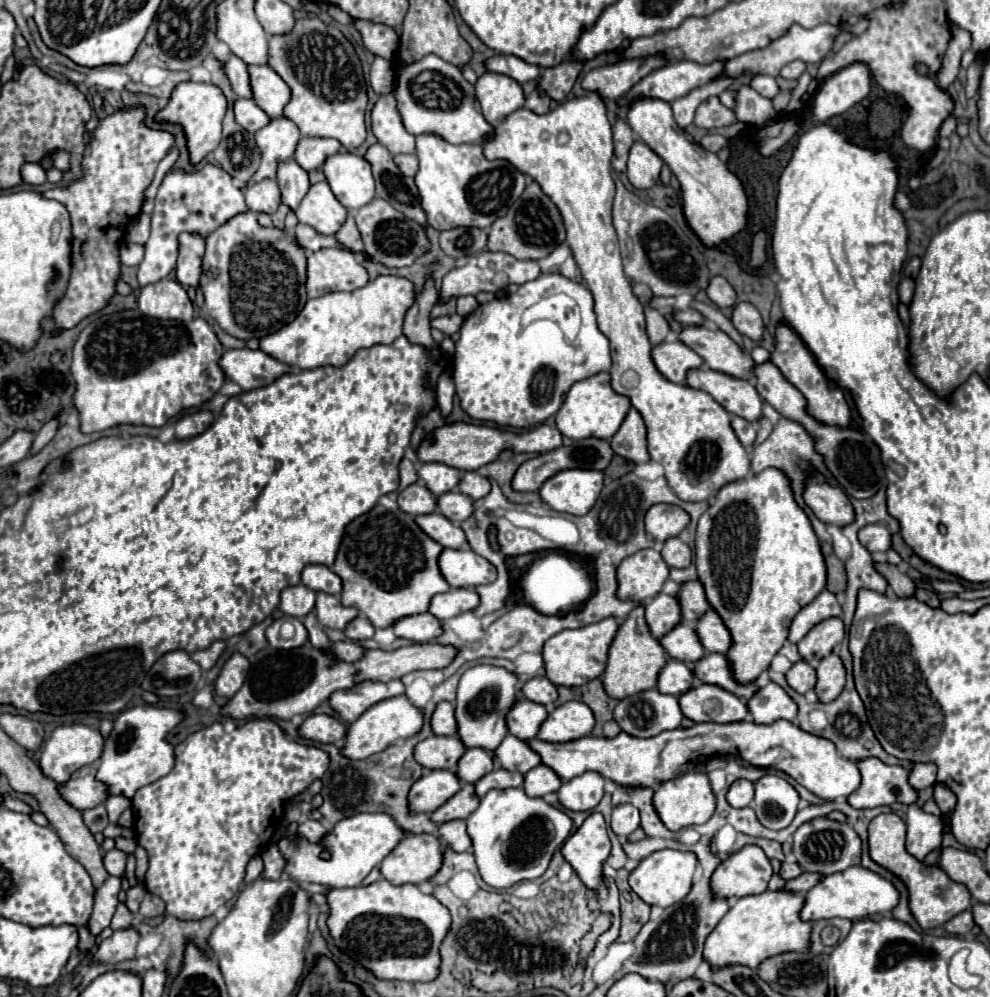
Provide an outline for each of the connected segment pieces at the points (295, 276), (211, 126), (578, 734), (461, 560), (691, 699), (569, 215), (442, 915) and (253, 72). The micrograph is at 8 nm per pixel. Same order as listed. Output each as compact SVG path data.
M247 211L229 219L221 229L207 237L207 251L201 265L199 287L205 297L205 311L213 317L219 327L237 339L263 339L287 323L291 323L307 303L305 279L307 279L307 257L305 249L295 237L289 237L283 229L261 227L257 223L257 213Z
M185 81L185 83L179 83L175 87L167 107L159 111L157 121L181 123L183 129L185 129L187 145L189 145L191 163L199 163L219 145L219 141L221 141L221 121L225 117L225 111L227 111L227 99L217 85Z
M569 701L549 713L549 721L541 725L541 733L537 737L547 743L567 743L589 735L593 727L593 711L581 701Z
M443 549L439 565L451 587L473 589L497 579L497 569L469 549Z
M699 685L689 689L689 693L679 697L679 705L683 715L695 723L733 723L745 721L749 715L745 701L725 689L717 689L717 685Z
M591 91L579 99L559 103L555 109L551 109L545 115L537 115L537 113L521 107L495 127L495 139L485 141L483 149L489 159L507 159L513 165L517 165L517 169L531 175L541 185L543 193L547 197L551 197L551 201L561 211L563 223L567 229L565 243L571 247L573 257L581 269L581 275L587 281L589 291L593 293L599 329L611 341L611 355L613 355L611 383L613 383L613 389L617 393L629 397L631 405L645 419L649 455L653 461L657 461L665 467L665 479L669 481L669 487L677 493L677 497L681 501L705 501L705 499L717 495L717 489L721 489L721 485L727 485L729 481L737 481L737 479L745 479L751 469L751 459L749 459L745 447L741 445L741 441L737 439L735 431L731 429L731 415L711 395L697 391L689 385L677 385L677 383L667 381L657 371L657 367L651 359L653 345L649 343L649 337L645 333L643 305L633 295L629 279L623 273L617 233L611 223L611 205L613 205L613 197L615 197L615 183L611 179L613 141L611 141L611 123L605 115L603 97L595 91Z
M379 879L367 887L351 887L351 889L331 889L327 893L329 899L329 931L337 945L345 953L349 953L363 967L373 971L379 979L399 979L399 981L433 981L441 969L439 945L447 937L451 929L451 913L449 909L437 901L433 895L425 895L417 891L417 885L391 885L387 879Z
M251 65L249 75L251 75L255 103L269 117L273 117L273 119L281 117L285 105L291 99L289 85L269 65Z

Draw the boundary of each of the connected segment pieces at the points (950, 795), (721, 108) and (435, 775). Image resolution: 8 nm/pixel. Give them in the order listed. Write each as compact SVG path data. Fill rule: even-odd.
M937 785L933 797L935 797L935 801L937 801L937 805L939 805L939 809L941 809L943 813L947 813L947 815L953 813L953 809L955 809L955 805L957 805L957 797L955 797L955 793L953 793L949 787Z
M709 97L707 101L703 101L697 107L695 119L693 119L693 123L697 127L703 127L703 129L719 129L719 127L731 125L735 121L737 119L733 117L733 111L725 105L721 105L717 97Z
M431 771L415 781L409 791L409 807L413 813L433 813L447 799L451 799L461 789L461 779L453 771Z

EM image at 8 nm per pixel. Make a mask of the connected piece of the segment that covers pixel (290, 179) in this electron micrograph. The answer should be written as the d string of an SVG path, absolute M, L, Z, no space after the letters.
M285 161L285 165L277 169L275 179L279 183L283 203L291 209L297 209L311 187L307 173L297 165L297 161Z

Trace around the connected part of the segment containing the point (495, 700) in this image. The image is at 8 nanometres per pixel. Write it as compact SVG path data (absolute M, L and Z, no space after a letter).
M475 665L469 667L457 685L457 701L455 701L455 717L459 725L459 739L465 747L483 747L487 751L495 751L503 737L509 733L507 729L507 713L517 701L517 675L495 665Z

